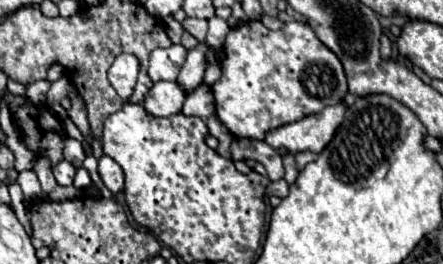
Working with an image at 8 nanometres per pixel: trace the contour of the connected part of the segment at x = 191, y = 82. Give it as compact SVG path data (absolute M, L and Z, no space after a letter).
M199 42L193 50L189 50L187 60L179 72L177 84L181 84L185 90L195 90L203 82L203 74L207 68L207 52L209 52L207 42Z

